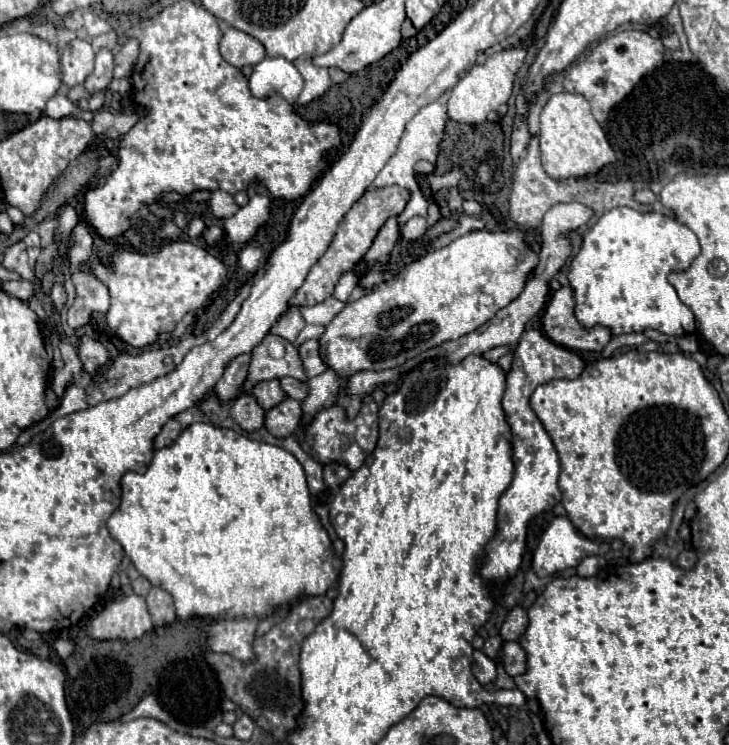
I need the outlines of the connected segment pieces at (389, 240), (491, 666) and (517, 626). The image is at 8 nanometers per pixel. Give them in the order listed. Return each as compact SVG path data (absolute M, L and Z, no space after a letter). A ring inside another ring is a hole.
M390 217L384 227L378 231L372 247L368 249L368 253L364 255L364 261L368 267L376 265L376 263L386 263L388 257L390 257L390 251L392 247L396 245L400 237L400 229L398 229L398 223L396 223L396 217Z
M474 651L474 665L472 665L472 669L474 669L476 679L482 685L492 683L496 679L496 663L488 655L484 655L484 651Z
M516 605L504 619L502 627L500 627L500 637L504 641L516 641L524 631L526 631L526 625L528 625L528 615L526 615L526 609Z

